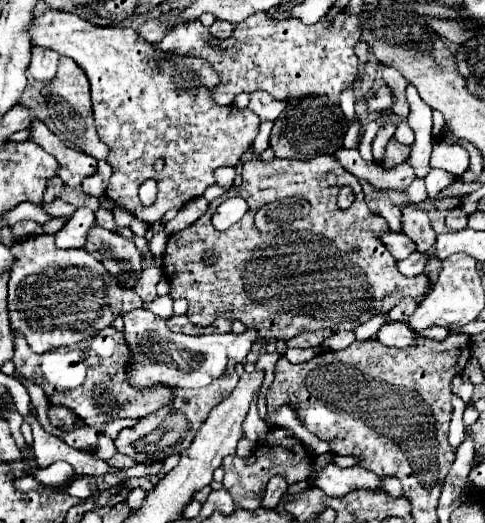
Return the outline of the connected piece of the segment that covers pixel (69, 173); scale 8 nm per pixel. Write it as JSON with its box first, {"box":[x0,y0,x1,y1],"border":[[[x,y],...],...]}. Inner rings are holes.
{"box":[30,118,96,186],"border":[[[38,118],[32,120],[30,124],[30,140],[36,142],[38,146],[42,146],[48,154],[52,154],[60,168],[58,168],[58,176],[62,178],[62,182],[66,186],[80,186],[80,182],[90,176],[92,172],[96,172],[96,158],[80,152],[80,150],[74,150],[74,148],[68,148],[56,134],[52,134],[44,122],[40,122]]]}

